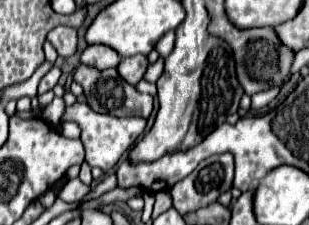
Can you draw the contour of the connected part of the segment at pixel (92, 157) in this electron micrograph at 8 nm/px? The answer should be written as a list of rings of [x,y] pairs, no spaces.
[[[73,103],[65,109],[61,121],[75,121],[81,127],[81,141],[85,145],[85,161],[91,167],[101,167],[103,171],[109,171],[117,165],[121,155],[143,135],[147,119],[135,115],[135,117],[113,117],[113,115],[101,115],[95,113],[87,103]]]

